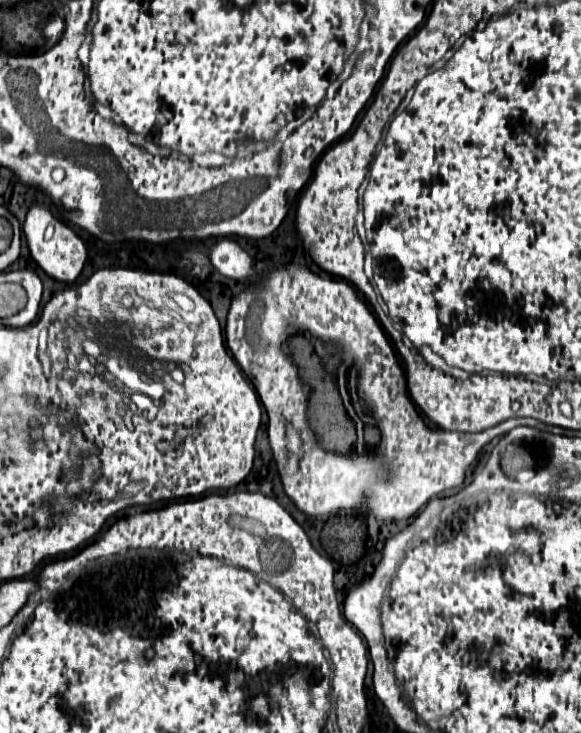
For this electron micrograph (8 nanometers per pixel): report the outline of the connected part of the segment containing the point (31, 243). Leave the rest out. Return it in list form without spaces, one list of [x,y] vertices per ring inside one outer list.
[[[35,203],[29,213],[27,219],[23,223],[23,235],[29,247],[29,253],[33,257],[33,261],[55,281],[61,283],[73,283],[87,259],[87,249],[83,245],[83,241],[73,233],[71,227],[67,227],[61,219],[57,219],[49,207],[45,203]]]

